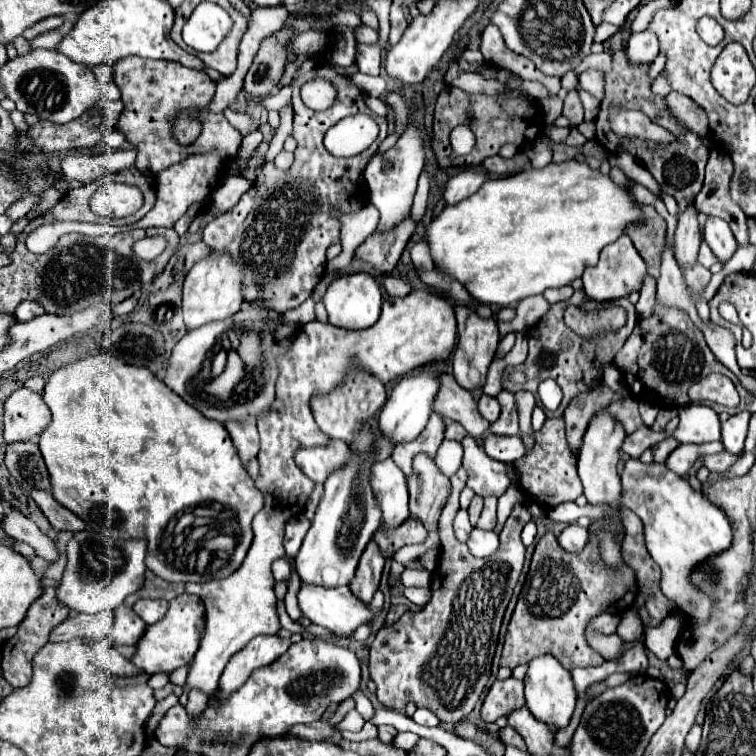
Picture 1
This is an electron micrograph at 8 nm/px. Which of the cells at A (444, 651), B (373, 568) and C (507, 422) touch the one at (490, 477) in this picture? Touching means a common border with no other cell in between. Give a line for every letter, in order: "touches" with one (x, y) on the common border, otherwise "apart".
A: touches (466, 474)
B: apart
C: apart

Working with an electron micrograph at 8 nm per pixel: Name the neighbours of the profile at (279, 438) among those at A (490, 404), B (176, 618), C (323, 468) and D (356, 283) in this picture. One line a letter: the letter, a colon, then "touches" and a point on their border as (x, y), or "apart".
A: apart
B: touches (201, 600)
C: touches (296, 462)
D: touches (362, 328)

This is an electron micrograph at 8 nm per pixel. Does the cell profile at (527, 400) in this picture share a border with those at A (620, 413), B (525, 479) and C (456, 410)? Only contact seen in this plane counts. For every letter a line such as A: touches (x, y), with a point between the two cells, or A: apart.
A: apart
B: touches (533, 441)
C: apart

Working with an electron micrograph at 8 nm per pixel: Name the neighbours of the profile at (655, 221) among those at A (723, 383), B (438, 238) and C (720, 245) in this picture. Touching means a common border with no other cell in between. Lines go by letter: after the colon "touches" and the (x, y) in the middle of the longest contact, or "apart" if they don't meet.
A: apart
B: touches (635, 222)
C: apart

